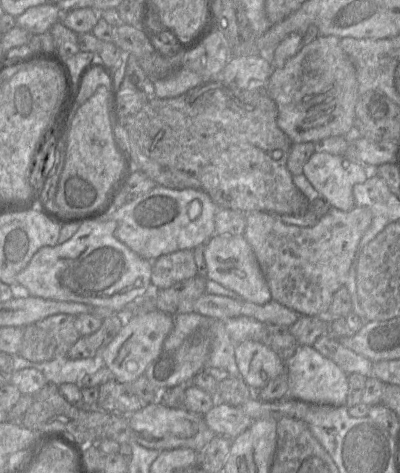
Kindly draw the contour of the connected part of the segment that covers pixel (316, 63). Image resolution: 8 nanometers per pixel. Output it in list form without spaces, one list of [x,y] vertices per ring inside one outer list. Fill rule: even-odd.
[[[319,35],[283,67],[274,68],[266,89],[277,106],[277,125],[292,143],[315,142],[353,132],[358,82],[353,62],[336,36]]]

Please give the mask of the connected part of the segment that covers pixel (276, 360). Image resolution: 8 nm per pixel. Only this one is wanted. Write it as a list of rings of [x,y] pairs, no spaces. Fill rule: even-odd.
[[[251,339],[235,345],[235,360],[242,379],[253,391],[286,372],[285,362],[272,349]]]

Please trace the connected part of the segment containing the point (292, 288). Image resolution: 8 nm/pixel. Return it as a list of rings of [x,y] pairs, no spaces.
[[[355,206],[350,211],[341,211],[331,207],[313,227],[288,225],[279,216],[264,211],[246,213],[246,228],[243,234],[258,260],[272,300],[296,311],[299,315],[328,317],[333,296],[345,286],[357,247],[372,223],[372,213],[370,209],[361,206]]]

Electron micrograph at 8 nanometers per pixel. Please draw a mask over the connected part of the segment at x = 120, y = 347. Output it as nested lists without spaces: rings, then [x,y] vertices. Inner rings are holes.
[[[146,309],[144,311],[136,311],[135,313],[130,313],[128,317],[125,318],[124,324],[118,334],[114,337],[114,339],[106,346],[106,348],[103,350],[102,354],[100,355],[99,358],[93,358],[93,359],[98,359],[100,364],[105,365],[112,373],[113,379],[116,379],[119,382],[125,383],[125,384],[131,384],[133,381],[138,379],[140,376],[142,376],[147,367],[162,353],[163,351],[163,343],[169,333],[172,331],[174,327],[174,320],[173,316],[163,313],[161,311],[158,311],[157,309]]]

